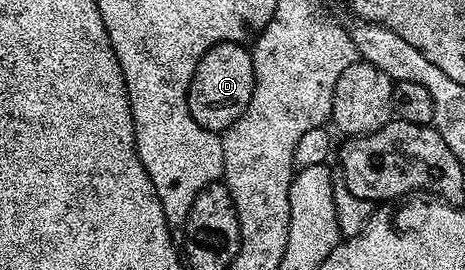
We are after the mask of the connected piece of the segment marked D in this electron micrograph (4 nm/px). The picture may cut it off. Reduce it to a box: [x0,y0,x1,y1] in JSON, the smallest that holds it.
[188,43,253,133]

